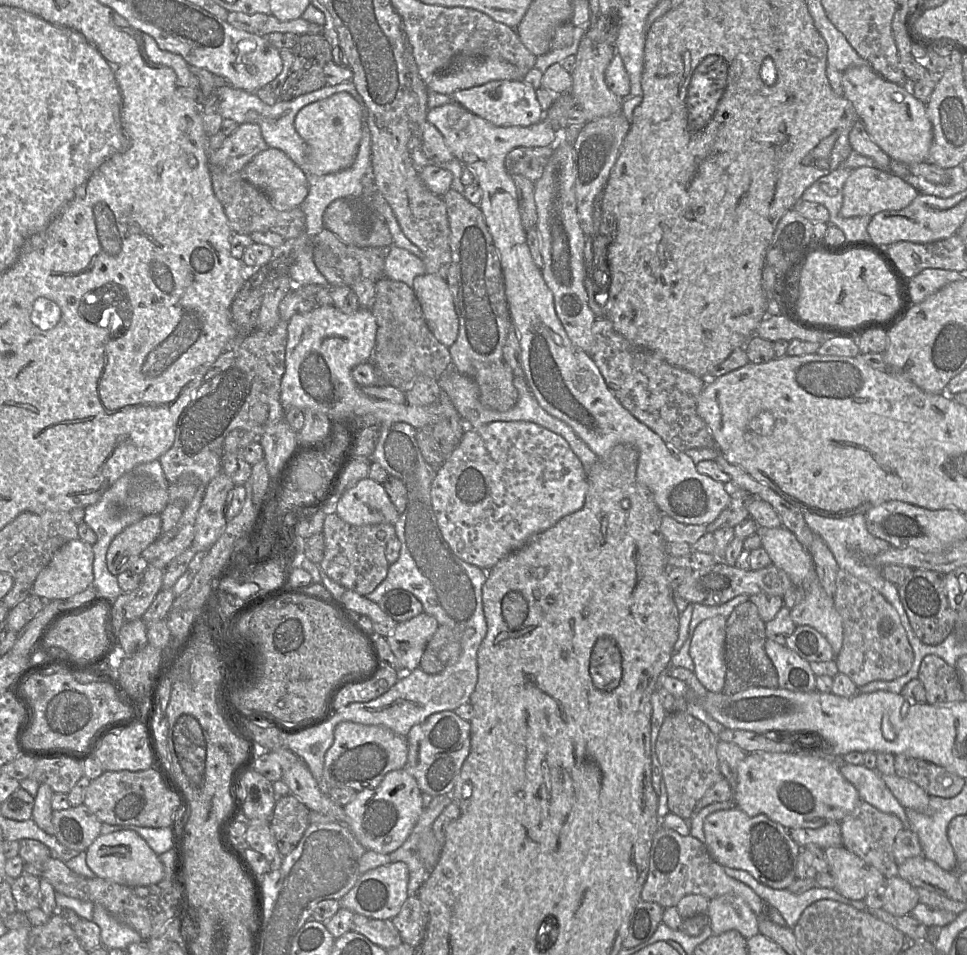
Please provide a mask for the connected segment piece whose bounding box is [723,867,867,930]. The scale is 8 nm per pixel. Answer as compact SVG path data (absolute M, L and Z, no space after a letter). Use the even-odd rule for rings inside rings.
M723 867L729 877L749 886L767 906L775 908L783 917L786 926L792 929L796 926L802 912L812 903L819 900L834 900L851 905L858 910L867 910L863 900L850 900L839 894L835 889L814 887L802 894L793 894L789 890L770 888L758 882L744 870Z

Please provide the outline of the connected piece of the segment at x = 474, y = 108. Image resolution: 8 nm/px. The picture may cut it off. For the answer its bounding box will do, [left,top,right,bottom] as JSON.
[452,80,544,126]

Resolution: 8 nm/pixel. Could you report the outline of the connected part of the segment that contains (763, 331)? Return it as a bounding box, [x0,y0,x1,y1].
[755,313,828,343]

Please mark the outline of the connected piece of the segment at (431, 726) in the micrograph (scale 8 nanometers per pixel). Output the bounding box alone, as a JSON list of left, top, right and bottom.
[404,711,471,796]

